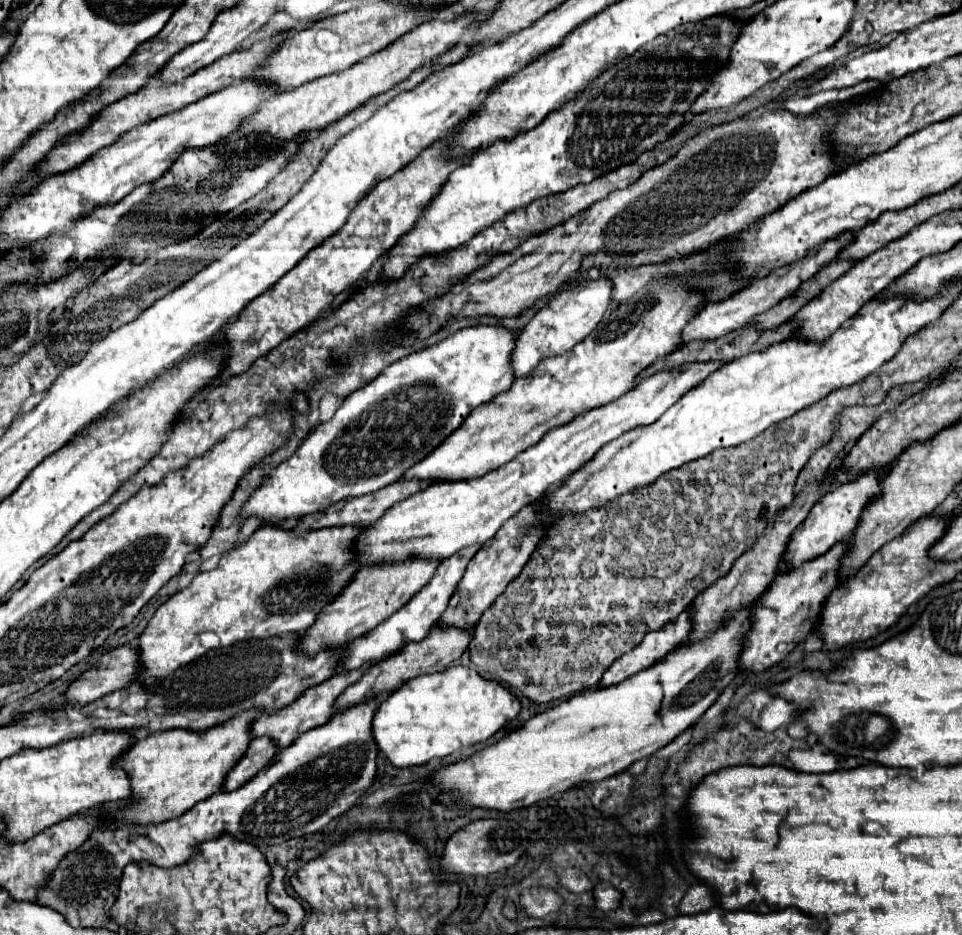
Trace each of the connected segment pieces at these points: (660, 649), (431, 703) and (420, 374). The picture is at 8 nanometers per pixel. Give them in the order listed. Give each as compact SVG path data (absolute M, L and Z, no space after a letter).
M682 611L674 621L664 625L658 631L652 631L644 637L636 649L624 653L620 659L616 659L608 673L602 677L602 685L608 687L612 683L620 683L626 677L636 675L642 669L648 669L648 665L654 665L658 659L662 659L666 653L674 651L682 641L688 641L688 635L692 631L692 611Z
M452 667L442 673L416 677L406 685L402 685L398 691L390 693L374 715L374 739L380 751L392 761L392 765L396 767L426 765L430 759L442 759L446 755L452 755L460 747L488 741L498 729L502 729L508 721L512 721L520 713L520 709L522 709L520 699L512 695L506 687L502 687L498 681L484 679L474 669Z
M472 325L446 337L444 341L420 349L388 365L374 381L354 391L336 415L310 433L298 451L278 465L262 487L242 507L242 517L258 515L264 521L300 519L308 513L328 509L344 497L372 493L390 481L398 481L406 469L428 457L450 433L454 433L464 419L480 405L492 401L498 393L512 387L516 375L512 367L512 353L516 345L516 331L502 325Z

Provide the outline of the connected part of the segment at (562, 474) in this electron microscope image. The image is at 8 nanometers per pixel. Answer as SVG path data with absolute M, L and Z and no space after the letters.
M716 359L662 369L616 401L584 411L566 425L548 431L538 445L518 453L512 461L498 467L496 471L490 471L480 479L436 483L404 501L398 501L392 509L388 509L388 513L384 513L384 517L380 517L380 521L376 521L376 525L364 529L356 541L362 565L404 561L408 557L446 559L462 547L484 545L512 515L516 515L524 505L542 497L552 487L558 489L560 481L586 465L598 453L598 449L618 439L626 431L652 425L684 393L688 393L688 389L700 385L708 375L726 363L728 361L724 359Z

